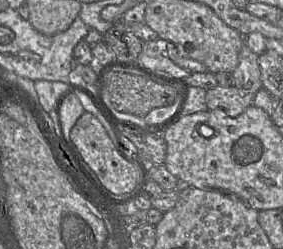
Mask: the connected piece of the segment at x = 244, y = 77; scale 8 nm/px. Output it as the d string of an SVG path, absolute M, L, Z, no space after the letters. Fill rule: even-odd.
M245 37L239 53L238 66L232 72L234 86L240 91L257 93L263 88L258 57L259 55L253 53L247 46Z

